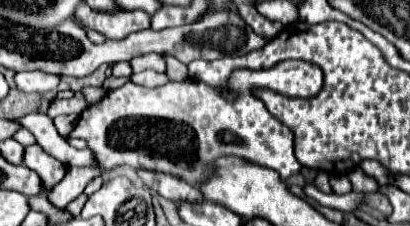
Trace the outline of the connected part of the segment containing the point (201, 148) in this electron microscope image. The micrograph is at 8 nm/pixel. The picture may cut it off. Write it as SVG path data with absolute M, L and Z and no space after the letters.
M280 62L278 66L274 66L270 70L262 70L262 72L260 70L256 70L256 72L254 70L236 70L230 78L230 84L234 86L236 92L240 92L240 96L234 102L228 102L226 98L222 98L222 94L218 94L218 90L206 86L204 82L190 80L190 78L186 78L182 82L168 82L158 88L144 88L144 86L136 86L132 82L126 82L124 86L106 92L106 96L98 104L88 106L82 112L80 120L76 122L74 130L70 132L72 138L86 140L86 144L94 152L94 158L98 164L94 168L69 167L64 178L50 190L50 194L48 194L50 204L58 210L66 210L66 206L84 192L86 184L92 178L104 176L106 172L110 172L112 168L116 168L120 164L130 164L132 168L162 170L162 172L178 174L178 178L190 182L192 186L198 186L200 182L204 182L208 178L214 160L220 156L240 156L240 158L246 158L246 160L256 162L260 166L272 168L280 174L282 180L300 172L302 166L294 156L292 130L288 126L284 126L282 122L278 122L276 118L272 118L272 114L266 110L266 106L258 98L254 98L252 88L254 86L294 86L294 90L312 88L312 92L318 92L322 88L322 82L316 82L316 66L310 62Z

